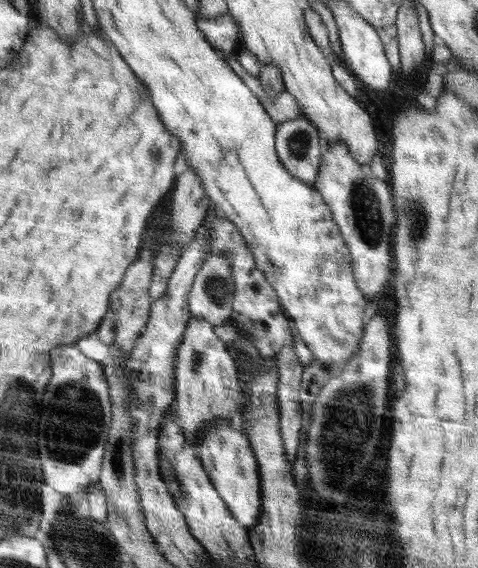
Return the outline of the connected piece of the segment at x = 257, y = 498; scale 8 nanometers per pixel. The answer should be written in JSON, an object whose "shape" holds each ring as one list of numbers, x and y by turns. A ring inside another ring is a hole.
{"shape":[[215,421,201,441,194,446,198,459,207,472,215,491,223,498,233,517,249,531,257,525,261,515,261,478,259,478,259,464,251,449,247,435,232,429,231,423]]}

